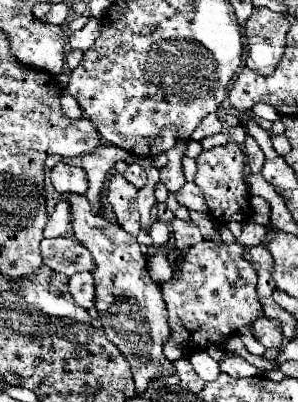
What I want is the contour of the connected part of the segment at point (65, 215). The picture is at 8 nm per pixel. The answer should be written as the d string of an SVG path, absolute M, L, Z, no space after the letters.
M60 199L56 211L50 215L48 225L44 227L44 237L64 237L68 235L71 222L71 208L66 199Z

